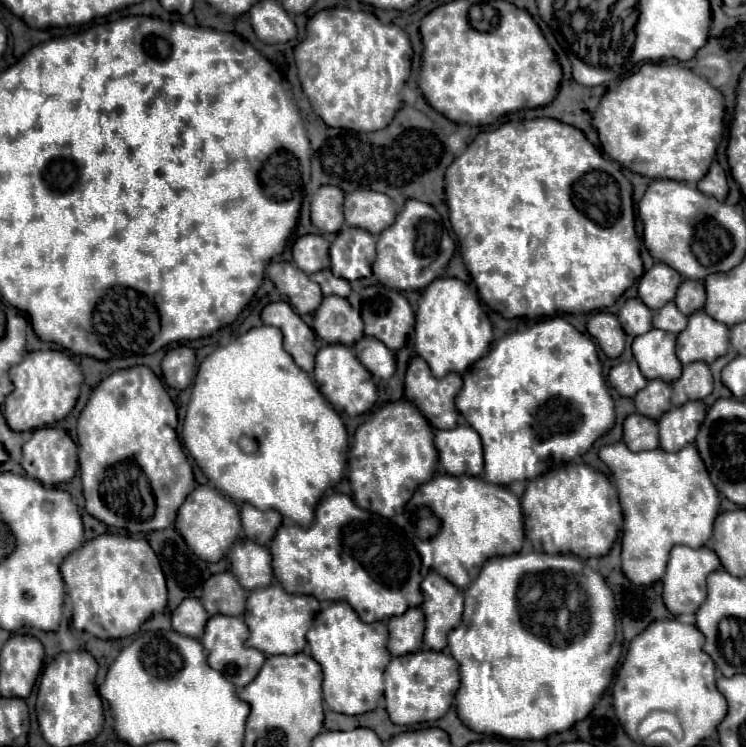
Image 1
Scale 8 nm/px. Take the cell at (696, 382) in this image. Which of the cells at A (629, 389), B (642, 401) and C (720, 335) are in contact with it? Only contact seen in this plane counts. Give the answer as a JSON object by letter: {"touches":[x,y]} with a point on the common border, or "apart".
{"A":"apart","B":{"touches":[671,395]},"C":{"touches":[697,361]}}

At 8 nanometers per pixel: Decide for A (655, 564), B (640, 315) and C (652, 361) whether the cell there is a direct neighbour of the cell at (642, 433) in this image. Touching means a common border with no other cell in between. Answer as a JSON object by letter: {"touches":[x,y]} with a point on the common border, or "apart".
{"A":{"touches":[638,450]},"B":"apart","C":"apart"}

